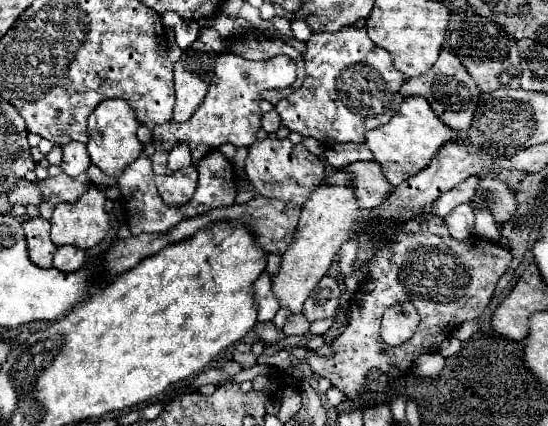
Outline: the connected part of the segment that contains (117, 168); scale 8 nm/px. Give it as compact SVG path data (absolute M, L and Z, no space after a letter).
M105 100L101 102L93 114L89 116L89 142L87 142L87 150L91 156L91 162L105 172L107 176L119 176L125 166L129 166L143 150L143 144L137 140L135 132L137 132L137 118L135 114L131 114L131 108L127 106L127 102L117 100Z

